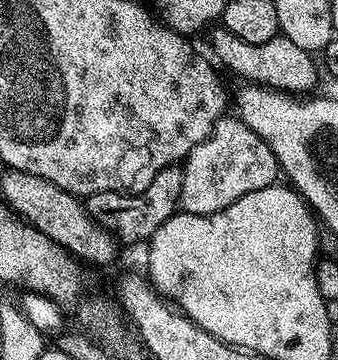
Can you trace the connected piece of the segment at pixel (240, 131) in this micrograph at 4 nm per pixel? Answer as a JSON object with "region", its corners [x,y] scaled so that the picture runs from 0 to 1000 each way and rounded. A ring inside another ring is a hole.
{"region":[[[672,317],[639,339],[621,364],[621,378],[592,394],[550,431],[536,458],[538,514],[533,517],[533,578],[541,589],[565,589],[583,600],[624,600],[722,550],[722,539],[746,539],[746,528],[781,528],[796,511],[814,508],[828,489],[822,444],[805,417],[787,403],[787,389],[757,372],[701,319]]]}

